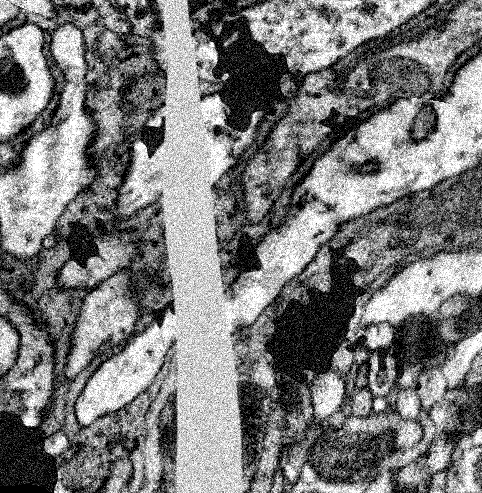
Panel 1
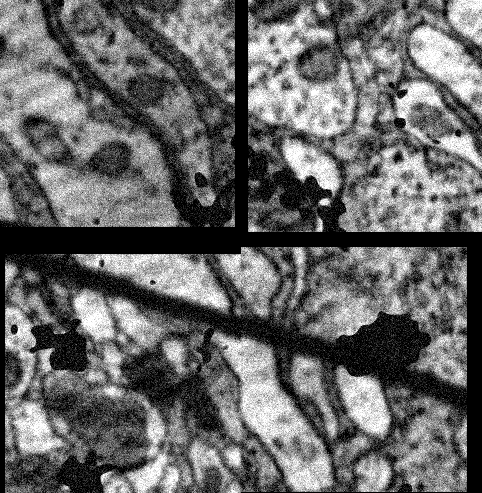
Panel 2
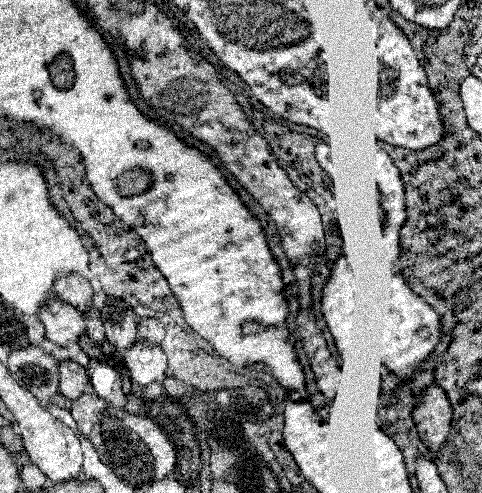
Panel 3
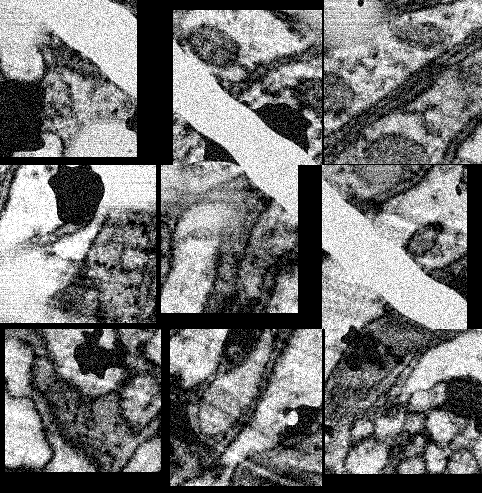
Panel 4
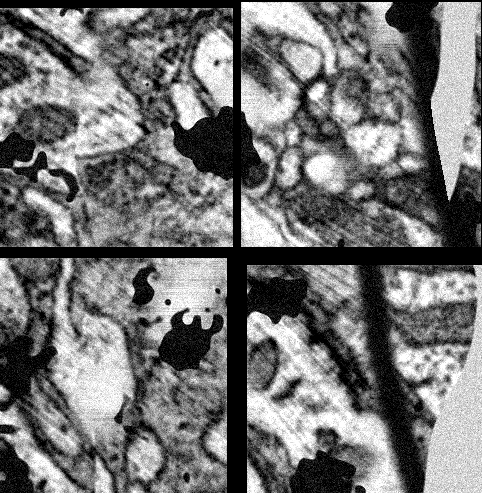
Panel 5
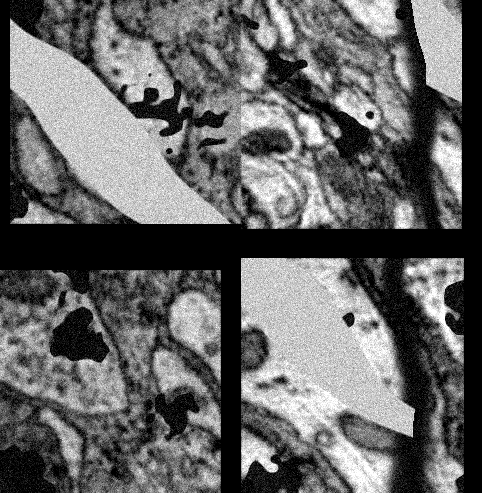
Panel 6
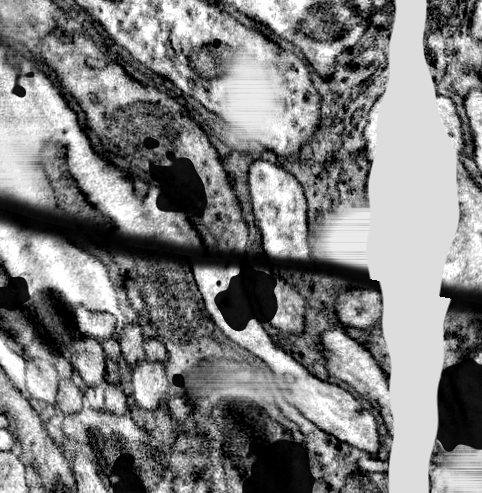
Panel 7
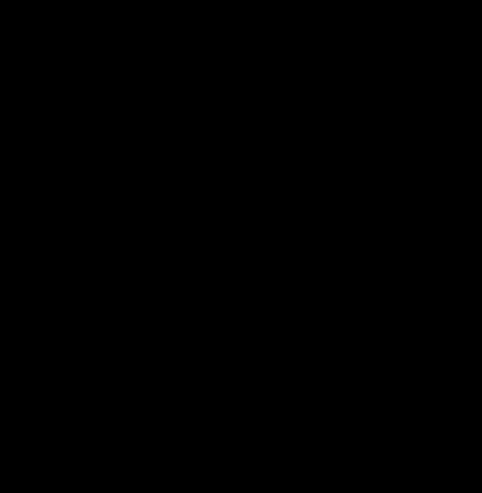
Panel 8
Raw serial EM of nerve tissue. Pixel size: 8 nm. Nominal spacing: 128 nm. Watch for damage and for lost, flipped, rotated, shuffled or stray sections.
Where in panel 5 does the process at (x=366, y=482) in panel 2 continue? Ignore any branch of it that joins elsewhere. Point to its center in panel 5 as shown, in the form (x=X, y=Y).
(x=144, y=457)

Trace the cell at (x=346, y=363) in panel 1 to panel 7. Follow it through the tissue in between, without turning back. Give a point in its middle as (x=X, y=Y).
(x=131, y=342)

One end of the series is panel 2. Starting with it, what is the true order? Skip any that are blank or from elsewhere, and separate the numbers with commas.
2, 6, 5, 3, 4, 7, 1

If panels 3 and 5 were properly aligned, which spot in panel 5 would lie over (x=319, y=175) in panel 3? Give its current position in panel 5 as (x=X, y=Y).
(x=14, y=221)

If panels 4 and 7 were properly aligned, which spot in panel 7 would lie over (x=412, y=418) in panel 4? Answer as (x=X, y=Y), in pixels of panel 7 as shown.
(x=109, y=331)

